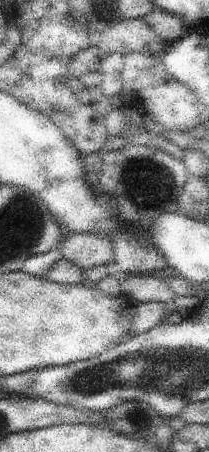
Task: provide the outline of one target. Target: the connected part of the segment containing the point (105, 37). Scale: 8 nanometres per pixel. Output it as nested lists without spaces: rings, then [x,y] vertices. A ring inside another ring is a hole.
[[[143,18],[133,20],[119,20],[117,24],[109,26],[99,36],[99,58],[101,62],[111,54],[147,54],[147,56],[161,56],[167,46],[157,38],[157,34],[149,28]]]

